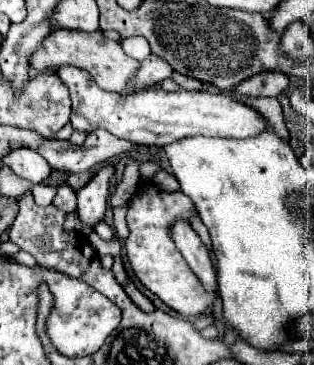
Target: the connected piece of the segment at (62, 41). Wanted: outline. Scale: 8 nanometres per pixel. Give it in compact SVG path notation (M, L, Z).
M55 30L49 32L41 46L29 56L29 66L37 72L47 72L47 70L59 70L63 66L75 66L83 68L91 74L91 78L99 84L99 88L107 92L119 92L127 88L127 80L135 74L139 62L131 60L125 56L123 48L119 42L113 42L105 38L99 30L97 32L79 32L79 30Z

